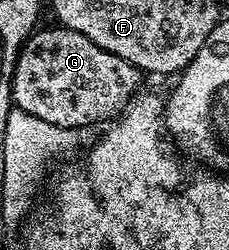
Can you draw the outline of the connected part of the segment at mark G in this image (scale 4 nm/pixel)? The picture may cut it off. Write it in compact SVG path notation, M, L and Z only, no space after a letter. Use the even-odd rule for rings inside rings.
M39 27L31 32L18 52L20 88L22 84L20 107L36 118L44 118L44 122L52 122L52 126L75 130L83 130L82 128L88 127L89 124L98 124L101 120L110 122L121 116L127 104L143 87L143 73L139 72L136 66L124 62L124 58L116 58L116 54L96 46L96 42L84 38L84 34L71 28L53 27Z

